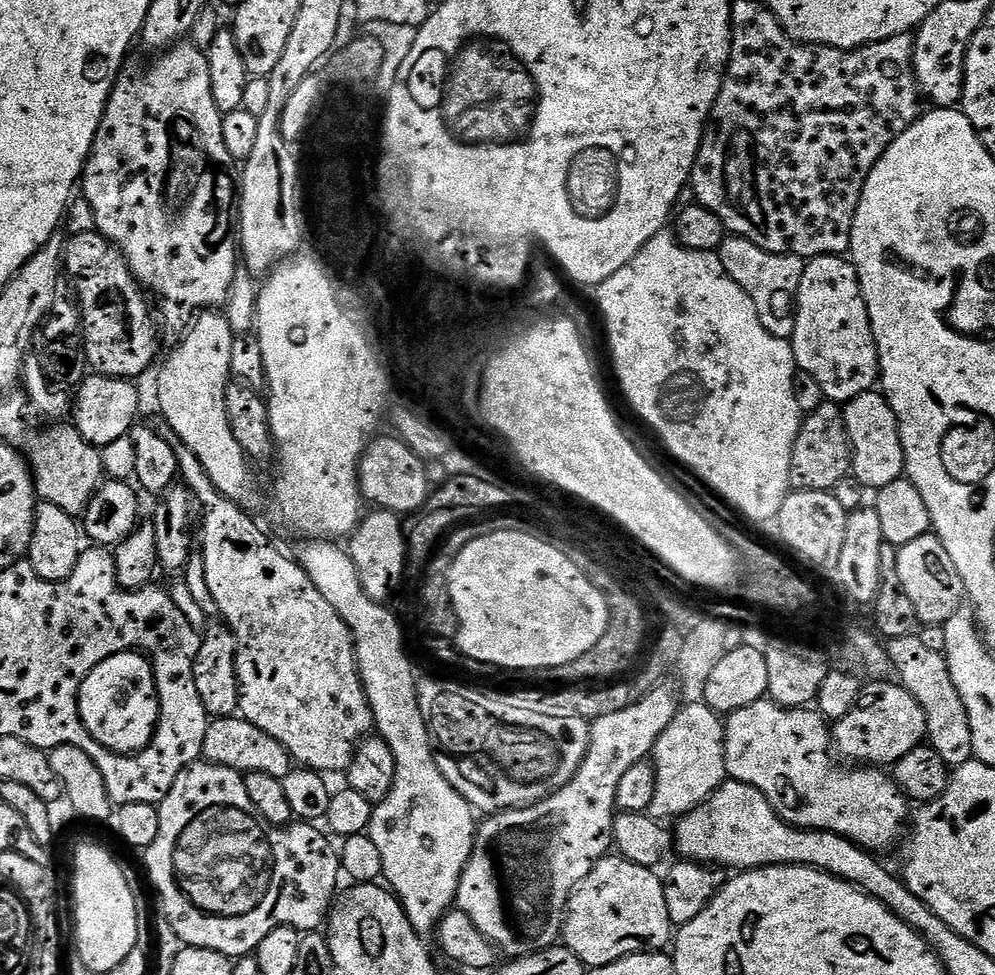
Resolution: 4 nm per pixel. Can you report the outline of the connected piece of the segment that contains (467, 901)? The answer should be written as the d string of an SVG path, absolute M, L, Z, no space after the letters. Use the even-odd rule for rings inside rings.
M652 686L644 697L633 699L631 704L626 706L626 710L614 710L614 714L606 714L602 718L591 721L588 730L588 749L582 758L582 766L578 766L578 770L574 774L574 778L570 782L566 782L566 786L562 786L562 790L558 790L552 796L547 796L545 800L539 800L536 804L528 804L524 808L510 808L507 812L497 812L489 815L488 820L479 825L476 830L476 841L472 847L470 858L466 862L466 870L460 879L458 886L458 894L456 895L456 904L459 911L470 914L470 922L474 922L474 926L478 926L478 930L482 932L493 946L496 947L497 953L503 954L505 957L515 958L517 956L529 956L535 952L541 952L547 948L553 947L561 939L564 931L564 914L568 910L568 900L574 894L574 890L584 881L586 874L590 874L590 870L594 870L596 863L609 855L610 849L613 847L613 830L612 824L615 822L618 809L616 806L616 795L618 794L618 782L622 782L626 770L630 770L630 766L645 763L653 755L653 748L658 742L658 738L662 737L662 732L666 730L670 722L673 722L675 716L679 714L682 707L681 697L678 695L677 689L672 688L656 688L660 686Z

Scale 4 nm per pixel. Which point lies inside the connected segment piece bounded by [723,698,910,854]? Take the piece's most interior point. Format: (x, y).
(786, 753)

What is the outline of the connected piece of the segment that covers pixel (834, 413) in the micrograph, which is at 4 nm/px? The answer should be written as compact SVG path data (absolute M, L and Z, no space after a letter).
M826 402L818 406L816 412L803 417L790 458L790 485L798 492L831 492L838 482L849 476L851 470L852 446L848 443L843 407L835 402Z

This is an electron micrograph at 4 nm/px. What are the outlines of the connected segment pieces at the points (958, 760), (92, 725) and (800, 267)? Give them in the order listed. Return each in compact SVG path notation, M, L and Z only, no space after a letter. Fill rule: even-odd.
M912 633L888 640L885 643L887 654L894 666L895 675L904 688L914 694L927 716L927 741L935 749L944 764L950 768L964 765L973 759L971 731L966 708L958 690L951 681L949 667L946 666L943 654L927 649L918 634Z
M119 652L106 658L82 682L80 713L86 730L106 750L123 756L140 752L152 741L160 717L160 699L152 664L138 652Z
M731 234L725 235L720 243L718 255L722 266L726 266L726 274L730 274L746 294L750 294L754 310L758 310L758 318L762 318L762 326L766 326L774 338L791 341L796 325L796 295L802 282L805 260L801 256L762 250L762 246L754 246L754 242Z

